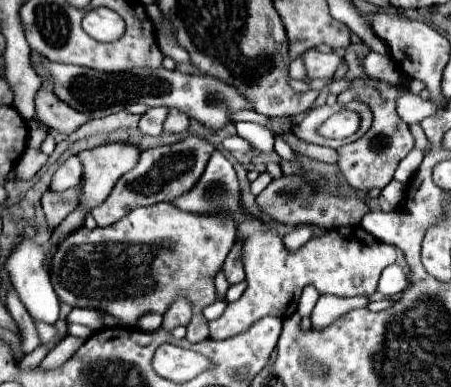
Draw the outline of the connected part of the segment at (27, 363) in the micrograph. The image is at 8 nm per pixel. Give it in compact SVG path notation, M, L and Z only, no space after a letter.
M40 346L40 348L36 348L34 352L26 354L26 356L22 358L22 362L20 362L22 370L30 370L30 368L38 366L38 364L40 364L40 360L42 360L42 356L44 356L46 352L50 352L50 350L48 350L48 348L44 348L44 346Z

